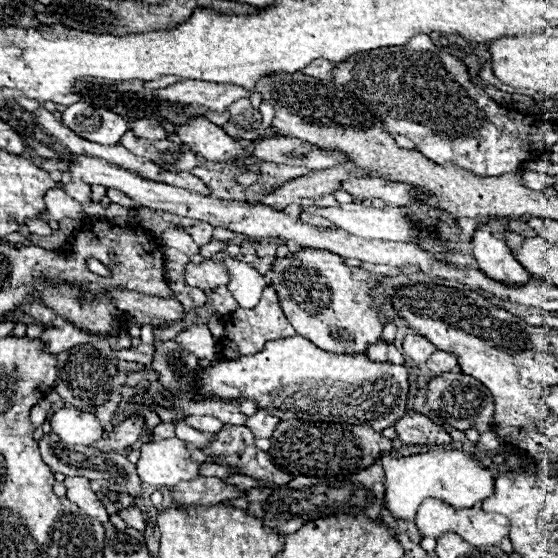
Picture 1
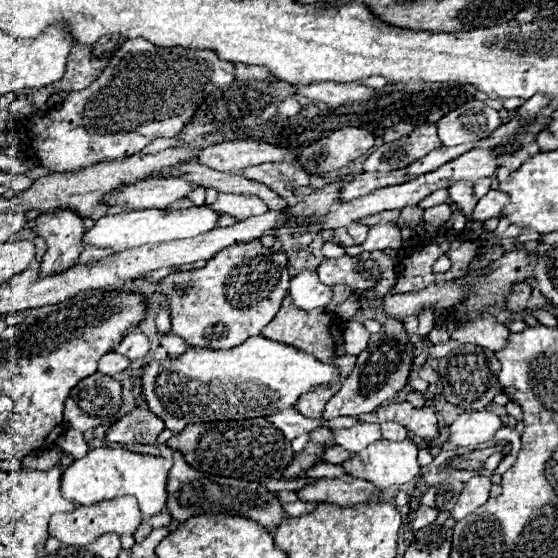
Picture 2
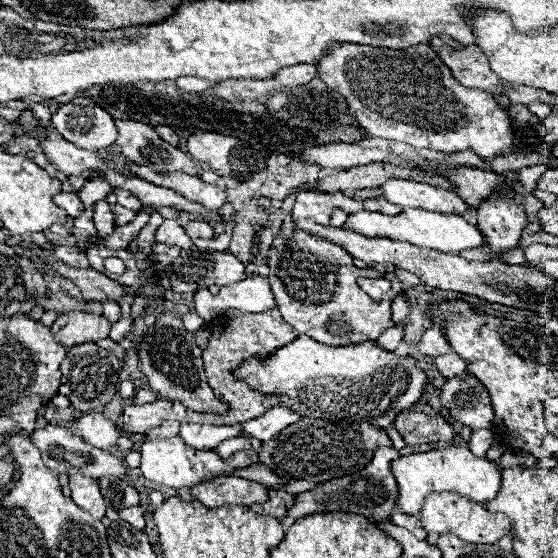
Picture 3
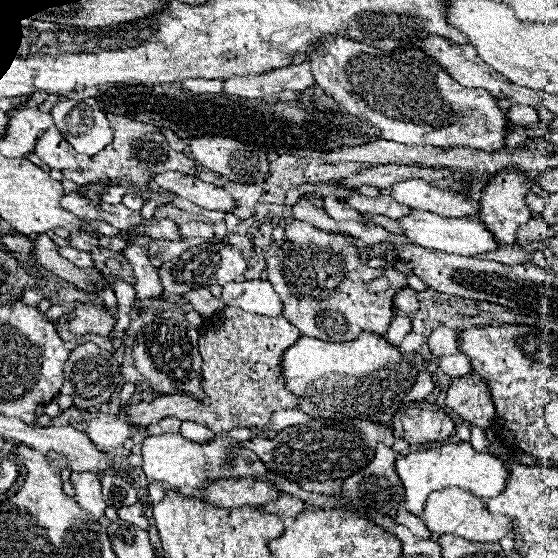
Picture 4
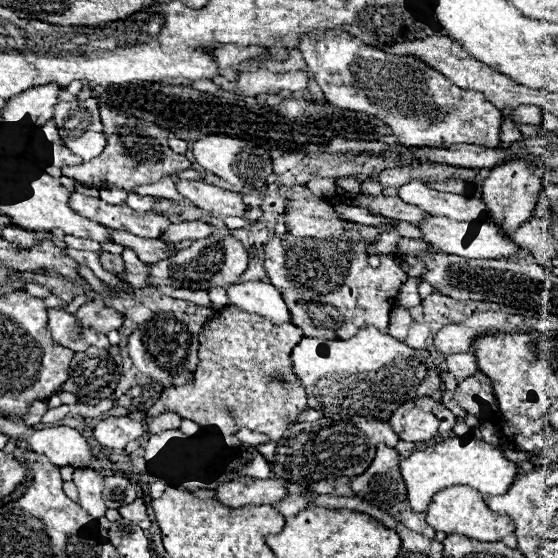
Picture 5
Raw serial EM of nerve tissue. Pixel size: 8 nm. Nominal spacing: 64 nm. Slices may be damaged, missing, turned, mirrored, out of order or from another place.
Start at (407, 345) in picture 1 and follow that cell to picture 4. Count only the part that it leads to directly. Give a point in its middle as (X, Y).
(444, 341)

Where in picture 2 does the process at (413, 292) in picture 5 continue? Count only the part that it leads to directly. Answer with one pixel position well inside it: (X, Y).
(162, 323)

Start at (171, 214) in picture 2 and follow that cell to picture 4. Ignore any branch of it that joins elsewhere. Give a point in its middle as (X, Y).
(459, 237)

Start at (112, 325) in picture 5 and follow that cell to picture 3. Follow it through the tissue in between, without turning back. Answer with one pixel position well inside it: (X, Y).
(73, 329)

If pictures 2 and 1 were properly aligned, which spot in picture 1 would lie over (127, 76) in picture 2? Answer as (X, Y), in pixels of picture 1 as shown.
(430, 76)

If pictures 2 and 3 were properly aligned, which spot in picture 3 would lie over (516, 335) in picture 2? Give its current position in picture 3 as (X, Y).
(41, 335)

